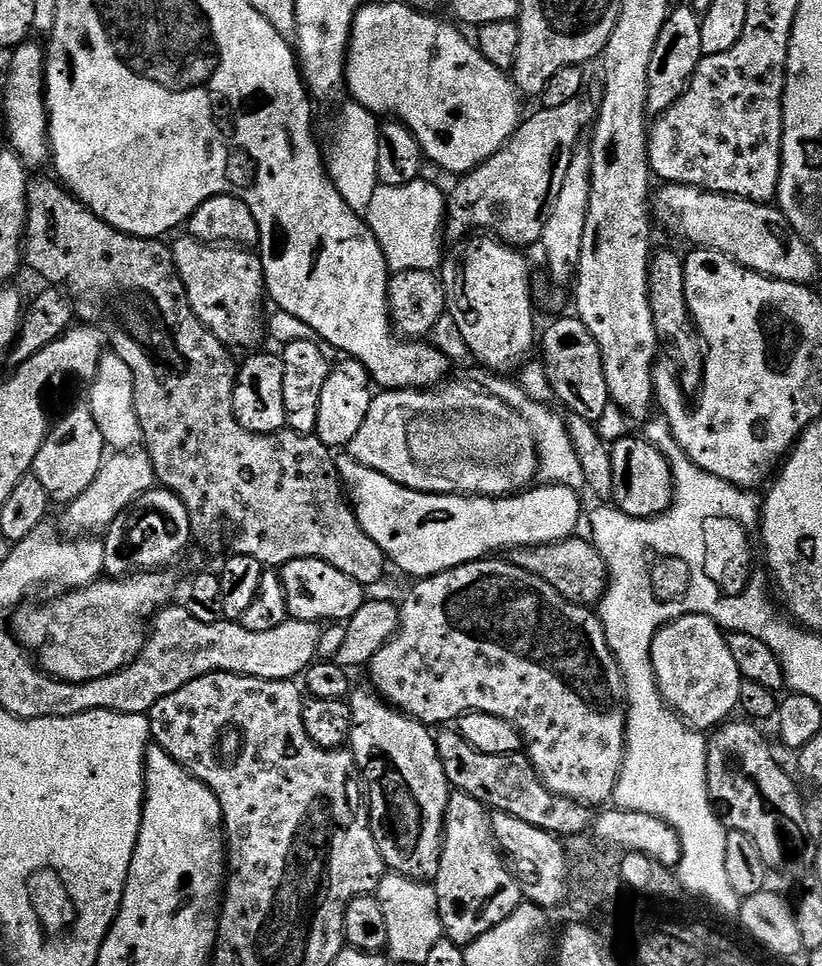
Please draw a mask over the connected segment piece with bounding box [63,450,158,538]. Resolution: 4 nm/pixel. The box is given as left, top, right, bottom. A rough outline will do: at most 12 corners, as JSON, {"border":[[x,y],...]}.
{"border":[[113,451],[63,509],[72,538],[103,533],[157,487],[147,451]]}

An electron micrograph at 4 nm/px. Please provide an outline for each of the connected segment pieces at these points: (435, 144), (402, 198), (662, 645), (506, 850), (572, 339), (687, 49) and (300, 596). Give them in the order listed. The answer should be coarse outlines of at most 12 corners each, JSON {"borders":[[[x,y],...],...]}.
{"borders":[[[404,4],[356,12],[346,88],[448,172],[520,129],[522,93]],[[376,188],[364,214],[392,272],[435,271],[445,193]],[[708,616],[652,643],[662,698],[693,729],[740,707],[742,677]],[[505,812],[490,819],[521,895],[563,905],[570,863],[561,839]],[[579,318],[543,329],[552,395],[598,422],[608,405],[598,342]],[[673,7],[650,57],[649,117],[682,98],[703,59],[700,16]],[[298,558],[279,569],[294,620],[346,622],[365,585],[330,562]]]}

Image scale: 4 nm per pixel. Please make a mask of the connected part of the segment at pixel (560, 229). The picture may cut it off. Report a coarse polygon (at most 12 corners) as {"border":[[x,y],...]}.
{"border":[[572,153],[542,249],[553,281],[571,281],[582,250],[592,154]]}

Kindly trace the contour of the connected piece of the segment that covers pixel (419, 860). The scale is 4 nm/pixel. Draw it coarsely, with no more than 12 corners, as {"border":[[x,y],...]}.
{"border":[[351,693],[385,869],[432,882],[450,795],[429,725]]}

